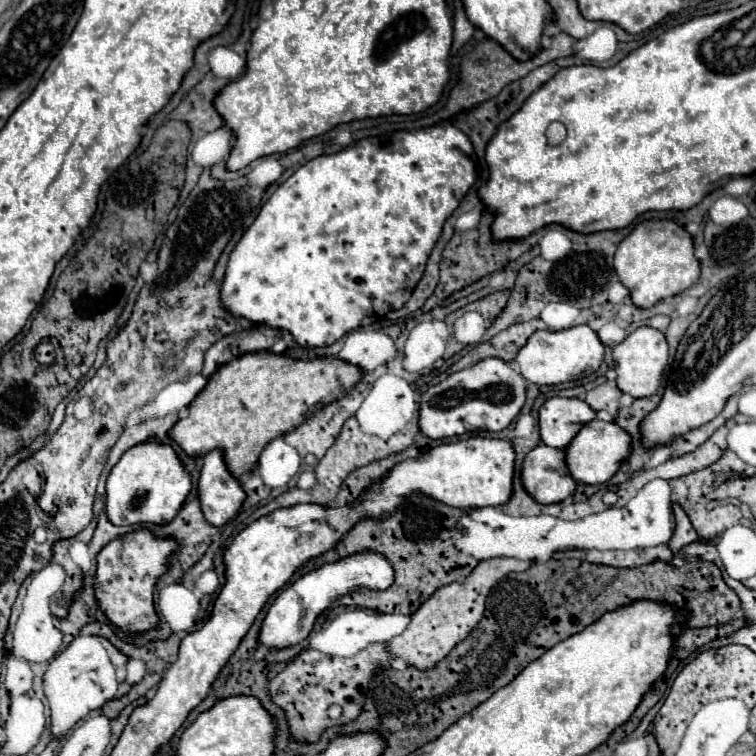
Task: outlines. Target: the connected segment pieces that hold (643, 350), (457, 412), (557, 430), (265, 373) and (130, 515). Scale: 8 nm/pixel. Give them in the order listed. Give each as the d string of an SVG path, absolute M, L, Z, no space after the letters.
M642 326L638 330L634 330L632 334L628 334L624 342L614 346L612 352L614 352L614 360L616 360L616 374L618 374L616 382L622 392L626 392L634 398L646 398L646 396L652 396L660 388L662 374L668 364L668 344L660 330Z
M484 358L482 362L450 374L440 384L428 388L420 402L420 430L434 440L460 436L466 432L500 432L522 410L526 402L528 382L508 362L500 358Z
M550 398L540 408L540 436L546 446L568 448L584 424L592 422L596 412L580 398Z
M272 352L244 354L244 356L238 356L238 358L230 360L228 364L224 364L208 378L206 388L190 402L188 416L180 418L172 426L168 436L174 442L178 442L178 446L192 458L202 456L210 450L222 450L224 462L226 462L230 474L240 478L242 474L246 474L254 468L254 464L258 462L258 454L270 440L298 428L306 420L306 416L318 412L326 404L334 402L338 398L338 384L348 390L360 378L362 378L362 372L356 366L340 362L340 360L320 358L320 360L310 362L310 360L292 360L288 356L278 356Z
M148 440L130 448L112 468L106 482L106 516L116 526L168 524L190 494L192 478L170 446Z

